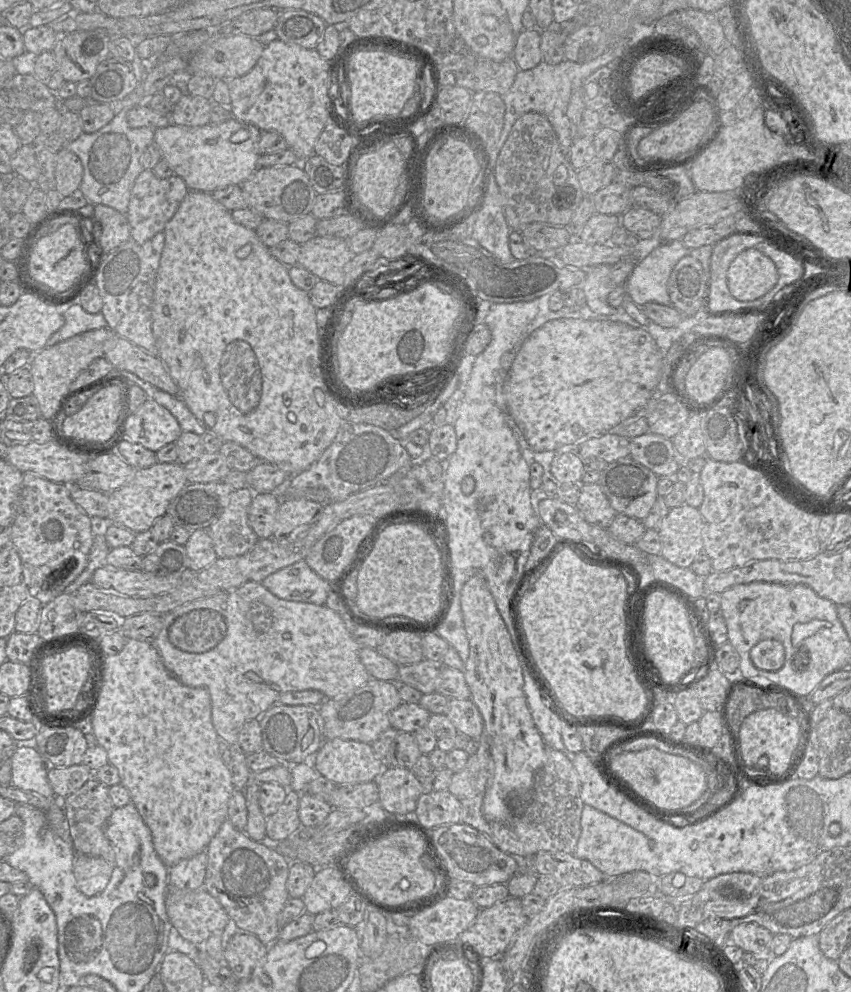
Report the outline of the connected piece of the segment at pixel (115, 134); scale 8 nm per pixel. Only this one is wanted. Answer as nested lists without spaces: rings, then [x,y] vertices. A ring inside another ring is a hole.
[[[138,105],[125,106],[106,126],[94,133],[82,133],[67,144],[82,162],[84,174],[79,189],[90,204],[103,204],[126,214],[132,187],[143,171],[141,157],[146,148],[154,142],[152,127],[132,128],[127,121],[128,112]]]

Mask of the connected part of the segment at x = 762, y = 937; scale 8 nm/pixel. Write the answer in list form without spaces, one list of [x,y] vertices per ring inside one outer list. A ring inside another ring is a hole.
[[[743,923],[728,934],[728,945],[735,945],[758,958],[771,959],[773,935],[756,923]]]

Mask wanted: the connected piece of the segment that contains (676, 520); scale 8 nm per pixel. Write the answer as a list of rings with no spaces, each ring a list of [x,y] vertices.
[[[687,504],[671,508],[658,529],[662,544],[661,556],[678,567],[690,568],[696,557],[703,552],[703,525],[704,519],[698,508]]]

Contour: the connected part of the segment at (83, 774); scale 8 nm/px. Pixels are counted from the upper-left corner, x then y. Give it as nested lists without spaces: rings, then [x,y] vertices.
[[[84,764],[69,767],[48,767],[47,778],[54,794],[65,799],[80,789],[91,777],[93,772]]]

